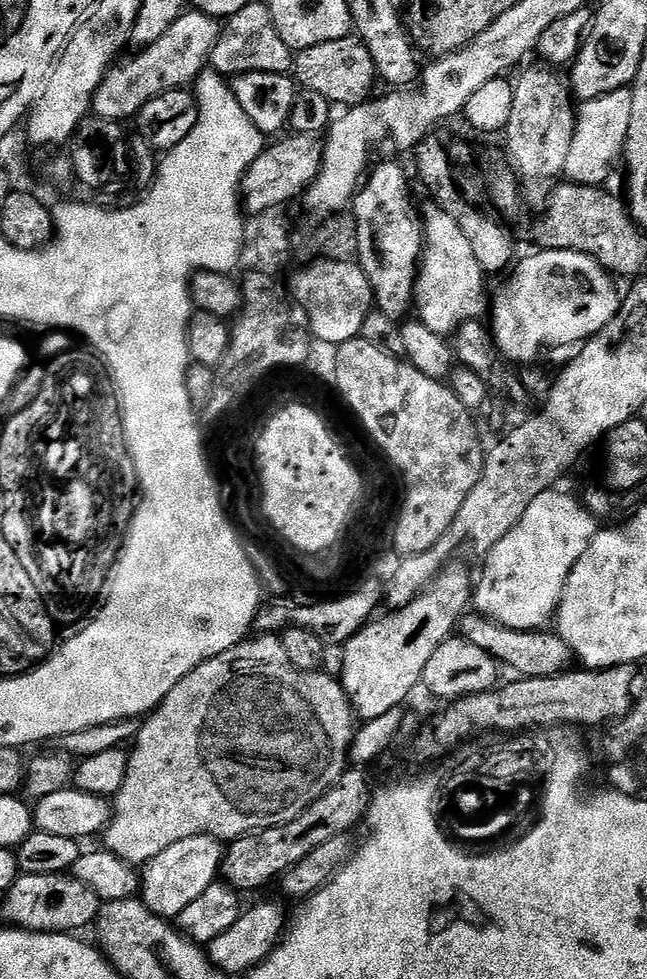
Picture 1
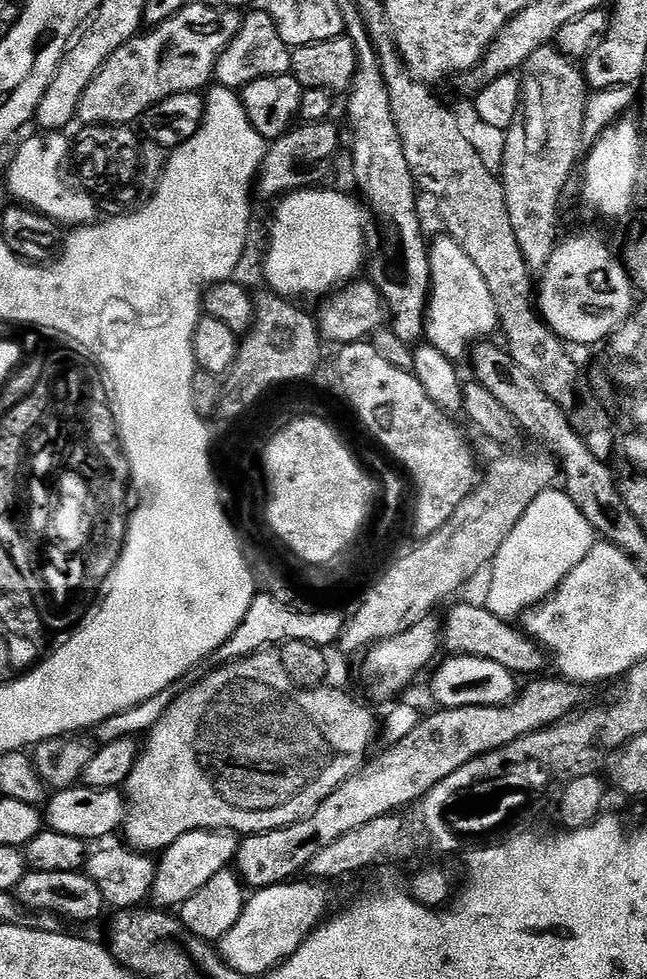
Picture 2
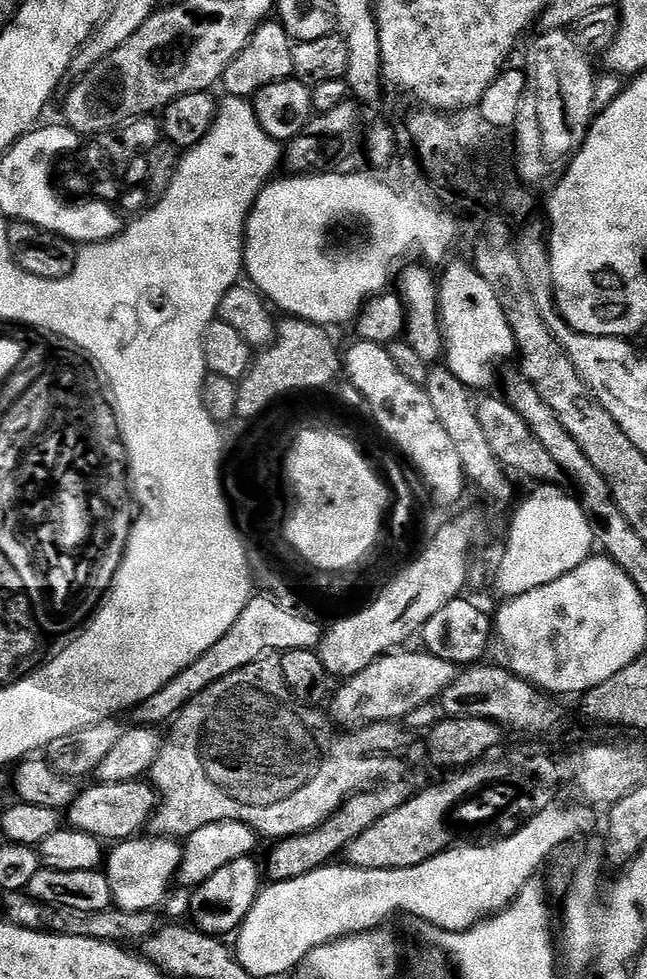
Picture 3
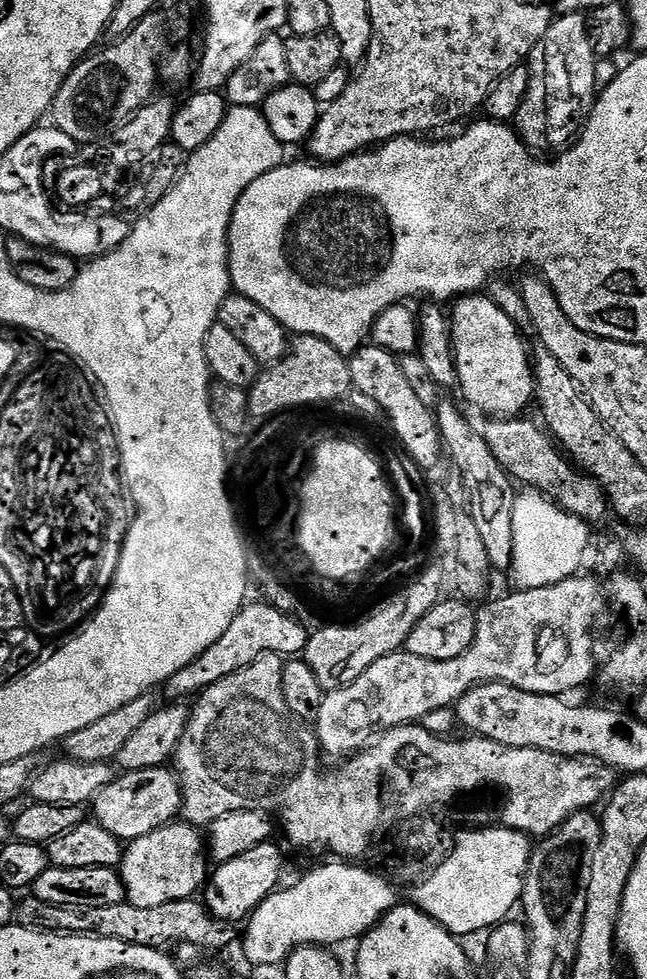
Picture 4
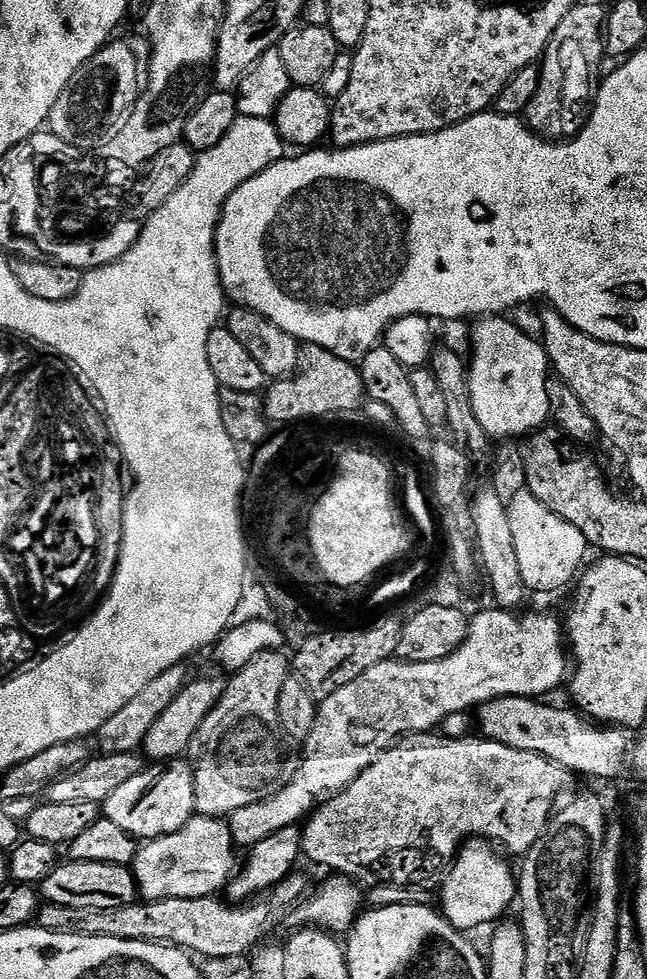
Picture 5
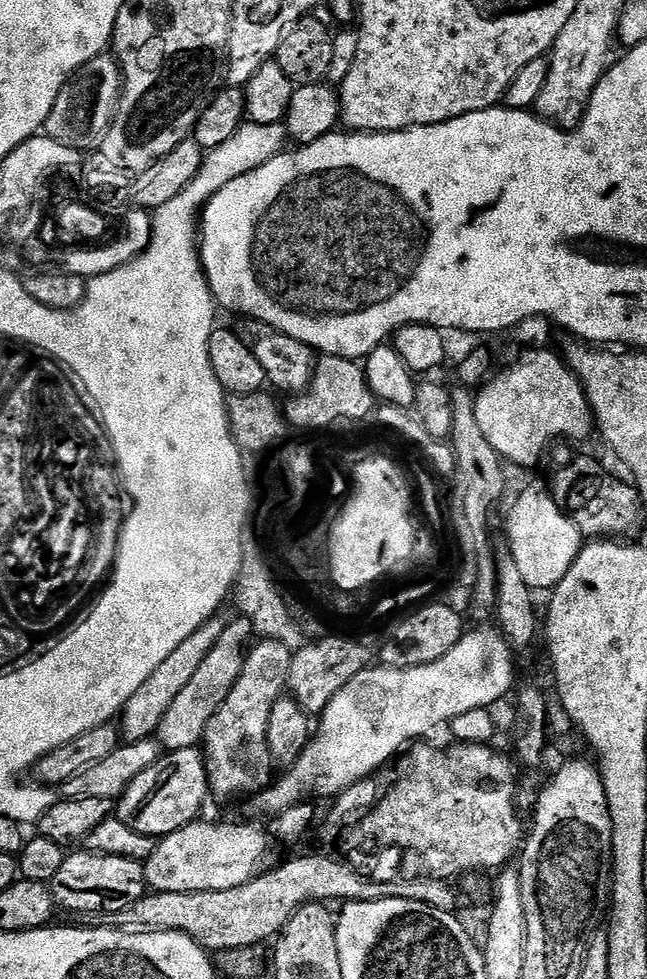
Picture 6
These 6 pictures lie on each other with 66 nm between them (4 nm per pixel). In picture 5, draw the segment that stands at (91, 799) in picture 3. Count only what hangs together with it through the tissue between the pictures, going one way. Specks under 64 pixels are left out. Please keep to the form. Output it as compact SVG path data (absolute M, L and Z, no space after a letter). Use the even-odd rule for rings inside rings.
M184 758L149 763L138 774L134 774L130 782L125 782L120 789L114 790L114 794L110 794L110 798L106 798L102 805L103 819L115 822L121 830L126 830L126 834L136 837L140 842L174 834L174 830L182 830L182 826L186 826L186 822L190 822L195 815L197 815L197 810L194 774L191 763Z

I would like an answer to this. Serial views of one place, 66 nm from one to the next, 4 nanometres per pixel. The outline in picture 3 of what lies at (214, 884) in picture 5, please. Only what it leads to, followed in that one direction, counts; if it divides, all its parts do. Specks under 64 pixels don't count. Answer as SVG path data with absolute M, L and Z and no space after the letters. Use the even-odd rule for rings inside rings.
M147 835L113 843L107 853L106 875L112 891L112 903L122 910L151 912L159 909L159 904L167 898L172 888L172 880L174 884L177 879L181 845L166 836Z

